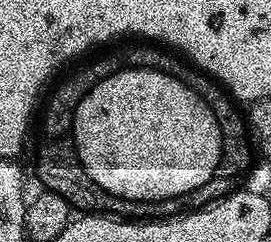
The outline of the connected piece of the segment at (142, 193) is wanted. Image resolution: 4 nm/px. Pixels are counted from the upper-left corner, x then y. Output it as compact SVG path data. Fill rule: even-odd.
M123 69L94 84L76 106L75 114L72 117L70 138L72 138L70 139L71 145L75 149L86 176L90 176L90 180L94 180L94 184L98 184L98 188L103 190L105 195L112 197L113 194L114 197L125 198L128 202L164 202L167 198L180 198L183 194L191 196L194 188L202 188L202 184L217 177L220 169L222 136L214 112L207 106L203 98L199 98L186 83L161 70Z

